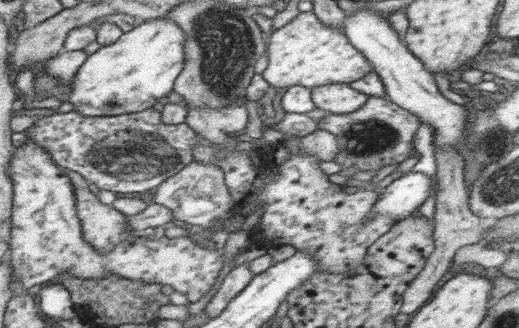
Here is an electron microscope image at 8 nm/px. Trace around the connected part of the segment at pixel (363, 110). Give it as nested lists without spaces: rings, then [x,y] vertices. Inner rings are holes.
[[[369,96],[367,102],[358,110],[349,114],[329,114],[317,121],[317,129],[329,131],[337,137],[338,151],[333,157],[333,161],[339,163],[343,169],[358,167],[360,171],[380,171],[386,165],[402,163],[414,153],[415,147],[413,139],[420,127],[421,121],[417,115],[392,103],[388,97]]]

